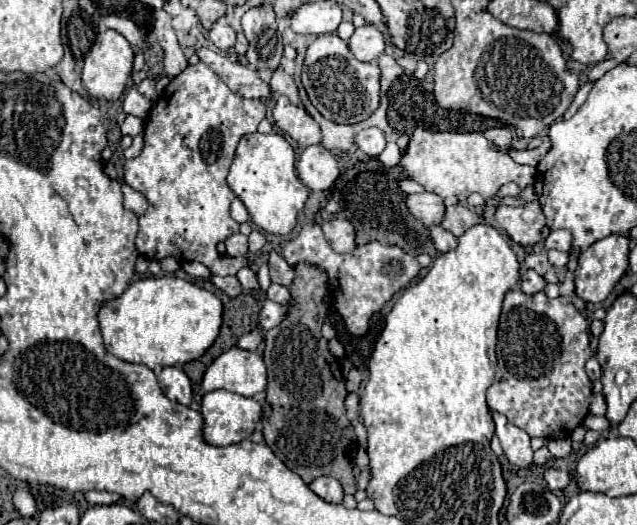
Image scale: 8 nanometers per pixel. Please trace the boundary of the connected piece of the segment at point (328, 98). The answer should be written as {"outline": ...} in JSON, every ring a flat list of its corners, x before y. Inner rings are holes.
{"outline":[[334,32,318,36,308,46,302,68,302,84,318,112,338,124,362,122,380,104,380,68,376,64,358,62,350,52,348,42]]}

